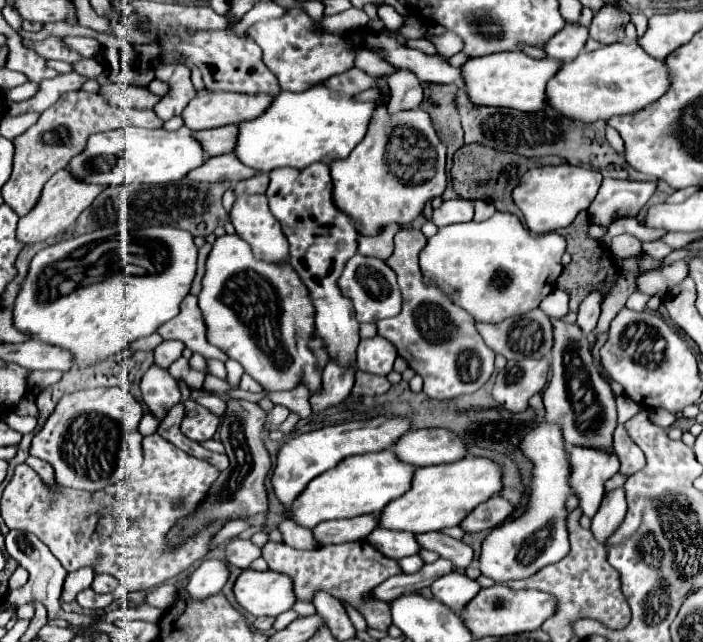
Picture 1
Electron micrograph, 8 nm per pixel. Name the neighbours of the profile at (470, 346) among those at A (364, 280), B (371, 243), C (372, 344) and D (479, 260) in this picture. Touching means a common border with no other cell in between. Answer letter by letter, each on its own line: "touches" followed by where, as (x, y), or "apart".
A: touches (399, 290)
B: touches (393, 244)
C: touches (390, 341)
D: touches (440, 288)

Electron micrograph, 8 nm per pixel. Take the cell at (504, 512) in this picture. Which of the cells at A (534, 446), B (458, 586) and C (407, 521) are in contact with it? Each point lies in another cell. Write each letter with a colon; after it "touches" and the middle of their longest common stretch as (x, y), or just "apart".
A: touches (502, 522)
B: apart
C: touches (476, 506)

